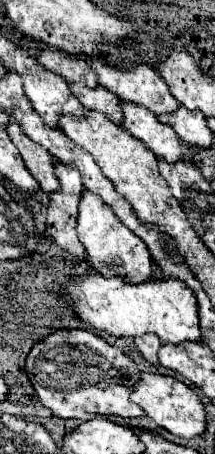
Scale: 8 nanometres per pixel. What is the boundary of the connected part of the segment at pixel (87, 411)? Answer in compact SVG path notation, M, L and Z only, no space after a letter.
M59 329L51 333L49 337L45 337L43 341L35 343L25 361L25 373L35 387L39 401L51 411L55 411L57 417L63 417L63 419L73 417L79 421L89 421L101 415L117 415L117 417L143 417L145 415L143 409L139 409L139 405L135 405L129 399L129 391L139 379L139 369L121 349L111 347L109 343L105 343L99 335L91 331Z

